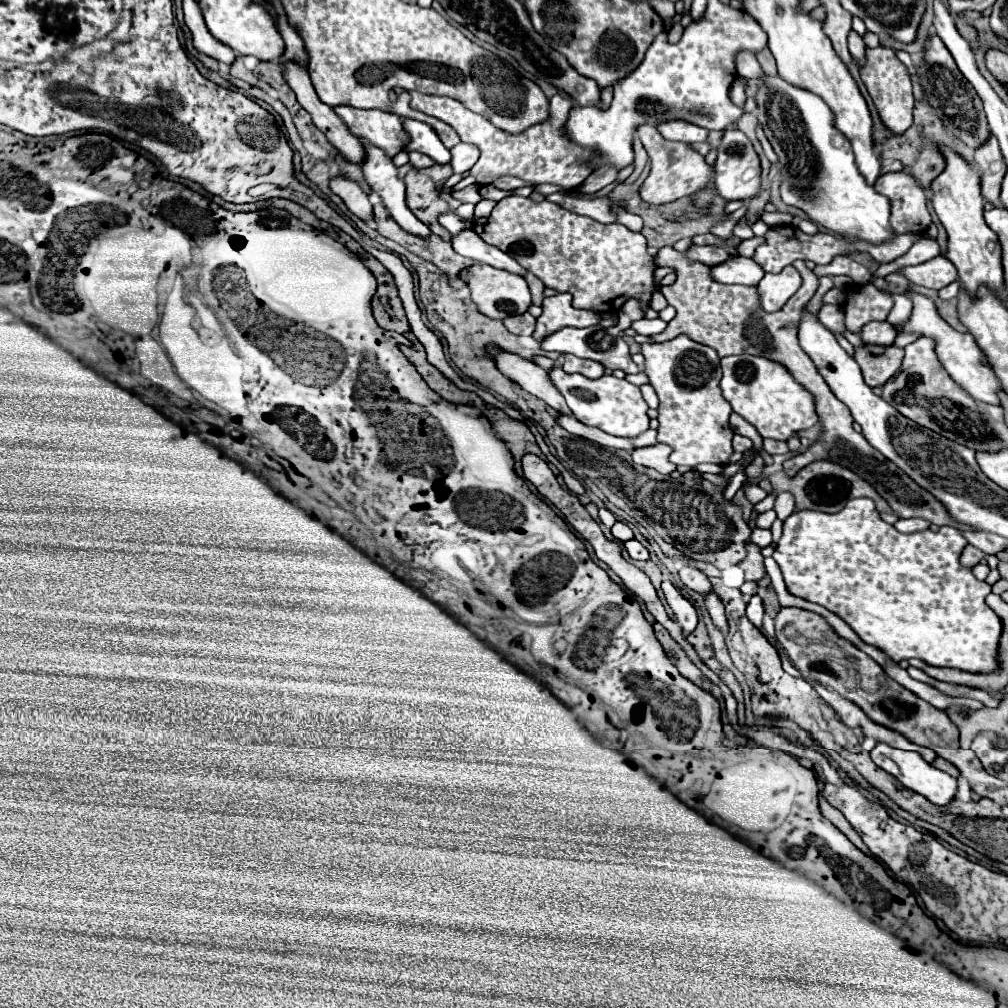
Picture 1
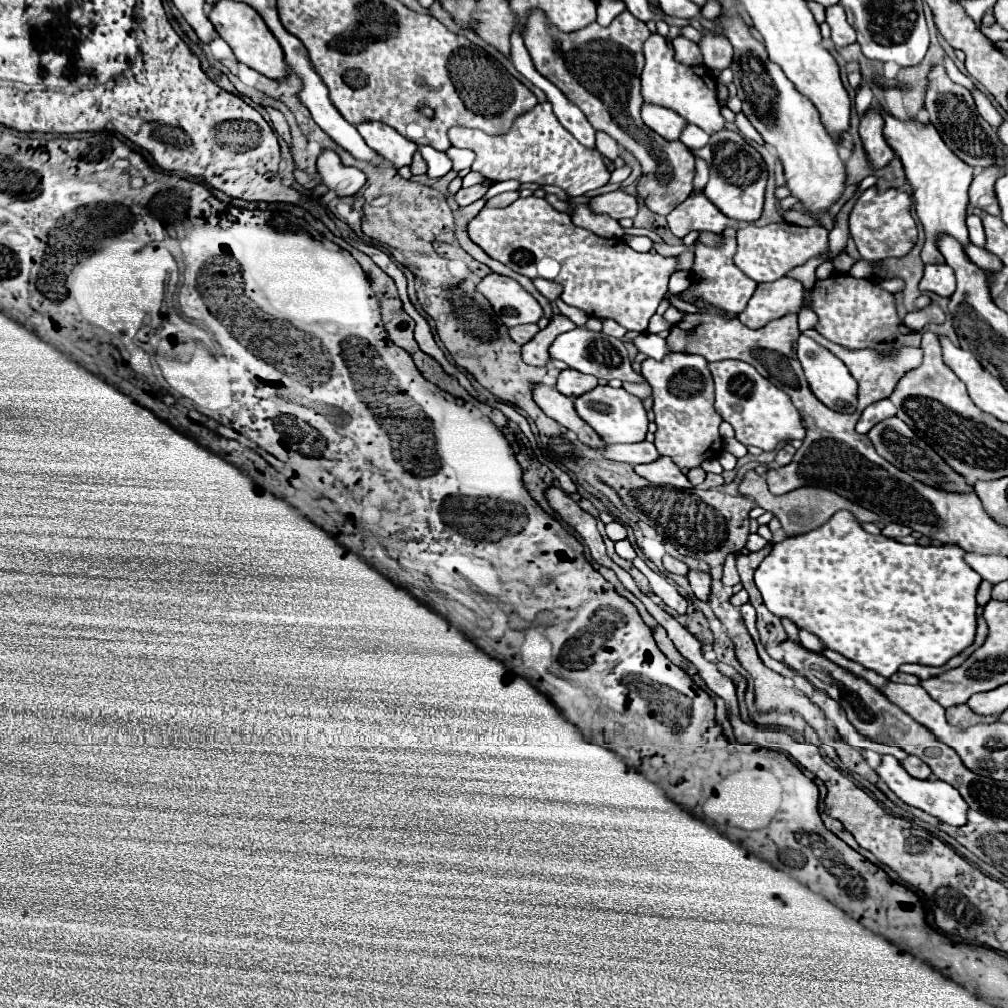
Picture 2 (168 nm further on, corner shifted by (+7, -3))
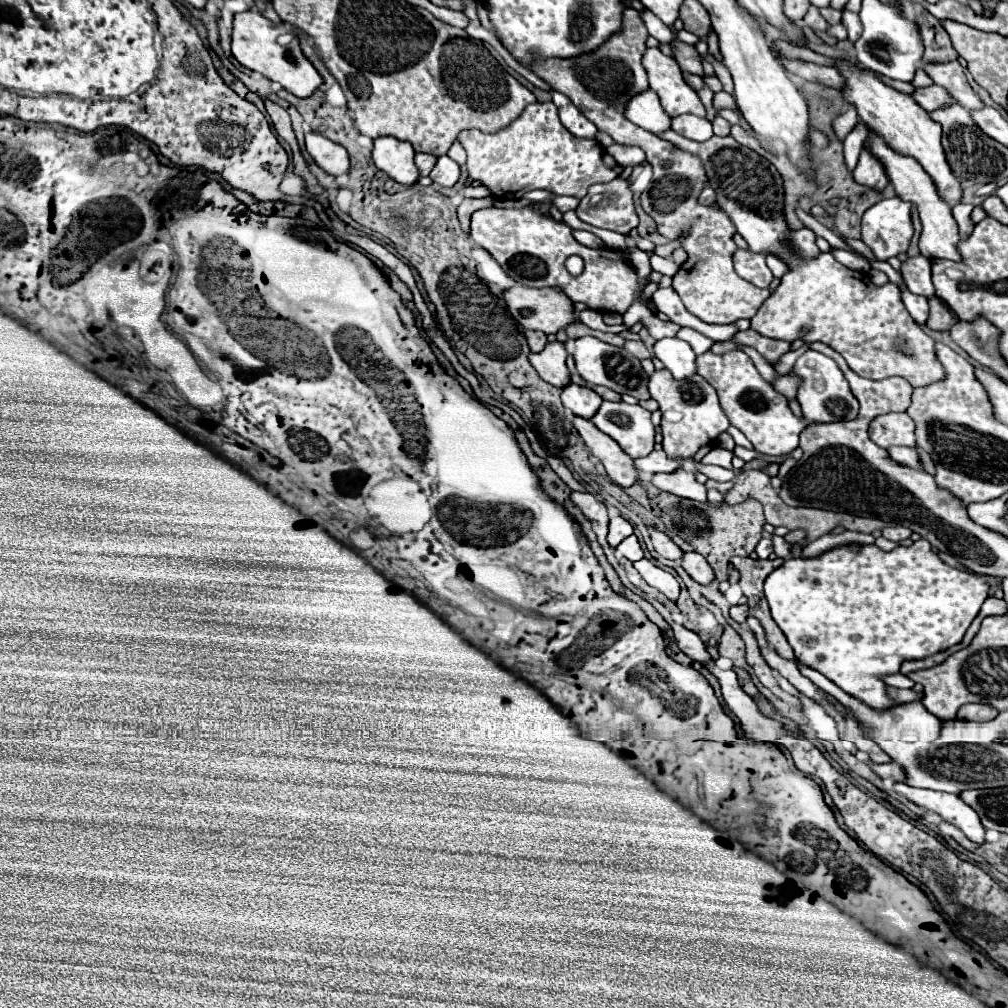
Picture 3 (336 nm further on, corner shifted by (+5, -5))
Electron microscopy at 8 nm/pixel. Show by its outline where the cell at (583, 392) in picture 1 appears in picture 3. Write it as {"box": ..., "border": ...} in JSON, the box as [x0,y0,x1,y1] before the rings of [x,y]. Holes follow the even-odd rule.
{"box":[591,400,655,458],"border":[[[603,400],[591,422],[601,432],[611,436],[631,458],[647,456],[653,450],[655,426],[651,422],[651,412],[639,404],[631,406],[623,400]]]}

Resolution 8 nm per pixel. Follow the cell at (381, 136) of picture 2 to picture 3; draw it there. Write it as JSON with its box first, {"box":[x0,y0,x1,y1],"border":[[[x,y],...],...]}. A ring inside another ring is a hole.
{"box":[373,136,419,184],"border":[[[379,136],[373,140],[375,166],[401,184],[415,184],[419,178],[413,156],[415,150],[403,140],[395,140],[393,136]]]}

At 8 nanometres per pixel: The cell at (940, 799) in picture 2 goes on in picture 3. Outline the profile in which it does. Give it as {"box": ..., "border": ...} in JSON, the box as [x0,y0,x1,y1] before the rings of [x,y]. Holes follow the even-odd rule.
{"box":[895,782,985,844],"border":[[[897,782],[895,792],[905,796],[909,802],[931,810],[935,814],[939,814],[945,822],[957,826],[969,840],[983,844],[985,836],[983,836],[983,826],[981,820],[977,816],[977,812],[967,806],[957,794],[949,794],[949,792],[935,792],[935,790],[923,790],[923,788],[913,788],[905,782]]]}

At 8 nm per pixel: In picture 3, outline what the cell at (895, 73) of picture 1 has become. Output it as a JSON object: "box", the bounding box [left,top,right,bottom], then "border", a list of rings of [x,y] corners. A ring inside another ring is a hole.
{"box":[853,146,889,190],"border":[[[867,146],[861,150],[859,162],[857,162],[855,170],[853,170],[853,178],[855,178],[855,182],[865,184],[865,186],[875,188],[875,190],[885,190],[887,184],[889,184],[887,174],[883,172],[883,166],[873,160],[871,150]]]}

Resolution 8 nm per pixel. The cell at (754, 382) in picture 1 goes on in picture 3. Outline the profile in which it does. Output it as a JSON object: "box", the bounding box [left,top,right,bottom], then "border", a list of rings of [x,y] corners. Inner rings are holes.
{"box":[697,350,805,456],"border":[[[735,350],[721,356],[705,352],[697,356],[697,372],[717,390],[721,408],[729,418],[731,426],[739,428],[757,452],[769,456],[783,456],[791,454],[797,448],[799,432],[805,428],[805,422],[801,422],[791,412],[787,398],[775,392],[773,386],[763,380],[753,360],[745,352]]]}

